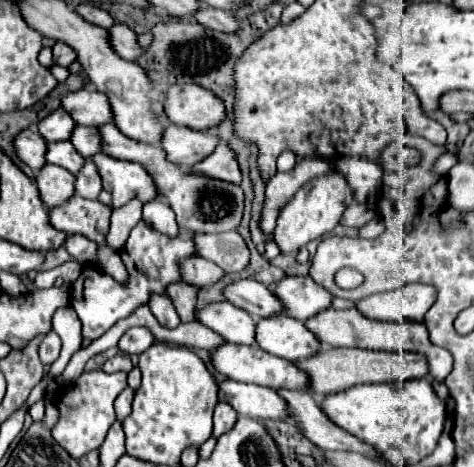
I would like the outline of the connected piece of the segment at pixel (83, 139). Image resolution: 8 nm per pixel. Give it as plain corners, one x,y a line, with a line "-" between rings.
78,126
78,128
74,128
70,142
74,144
74,148
76,148
84,158
90,158
90,156
102,152
102,136
100,136
98,128

